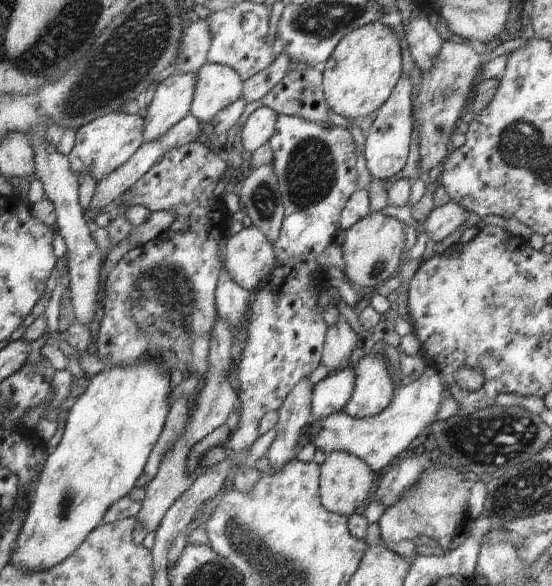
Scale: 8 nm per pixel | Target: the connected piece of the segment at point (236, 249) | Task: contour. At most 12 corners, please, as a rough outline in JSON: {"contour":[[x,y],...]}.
{"contour":[[256,227],[227,240],[230,278],[252,292],[274,268],[274,243]]}

